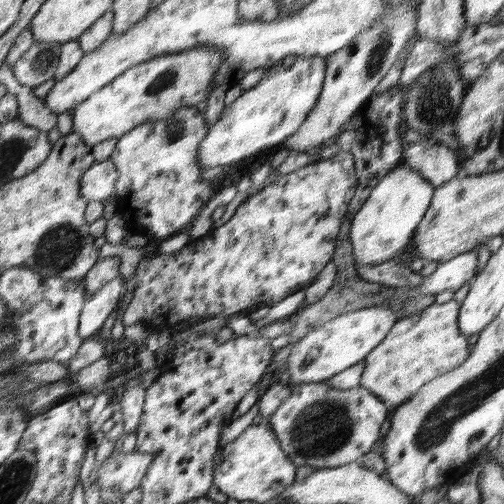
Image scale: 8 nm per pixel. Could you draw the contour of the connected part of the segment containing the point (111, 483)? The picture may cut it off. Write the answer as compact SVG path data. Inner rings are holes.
M135 450L134 452L120 451L117 455L110 456L98 471L93 487L120 489L123 499L135 488L143 484L155 460L155 454Z

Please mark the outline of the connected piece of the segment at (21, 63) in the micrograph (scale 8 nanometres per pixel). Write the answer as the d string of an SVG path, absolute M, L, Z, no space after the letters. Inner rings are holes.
M36 42L15 64L18 80L26 86L37 87L55 78L65 43Z

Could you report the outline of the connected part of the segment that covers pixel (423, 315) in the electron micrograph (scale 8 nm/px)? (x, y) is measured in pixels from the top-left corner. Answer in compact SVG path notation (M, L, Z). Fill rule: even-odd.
M454 299L443 304L434 302L418 314L397 320L388 337L365 358L360 386L367 388L372 394L378 395L388 407L394 408L402 405L412 397L416 398L416 393L426 382L438 378L440 374L450 373L451 370L462 365L471 356L472 350L475 349L474 335L465 335L462 330L458 330L458 310L462 309L463 306L463 302Z

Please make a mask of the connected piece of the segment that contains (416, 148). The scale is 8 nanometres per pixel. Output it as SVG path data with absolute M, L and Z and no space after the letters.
M422 141L416 144L405 143L400 164L408 165L408 168L416 170L422 178L426 179L428 183L432 183L435 189L438 189L438 187L459 176L458 167L461 165L461 161L457 159L454 150L451 150L450 147L442 146L439 143Z

